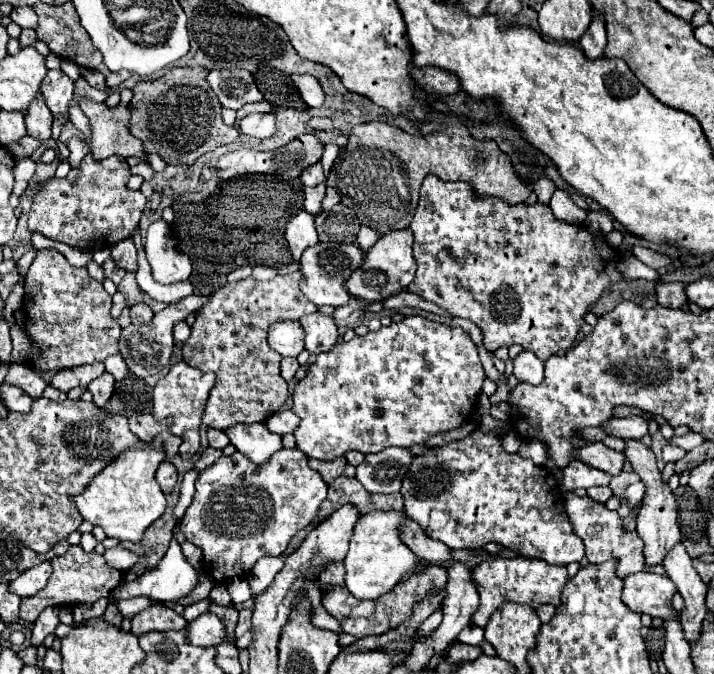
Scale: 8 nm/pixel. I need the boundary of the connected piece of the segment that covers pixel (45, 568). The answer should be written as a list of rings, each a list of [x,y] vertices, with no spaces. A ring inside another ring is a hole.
[[[42,562],[38,566],[32,566],[28,572],[22,572],[10,584],[10,592],[18,594],[18,596],[32,596],[46,586],[50,574],[52,574],[52,564],[50,562]]]

